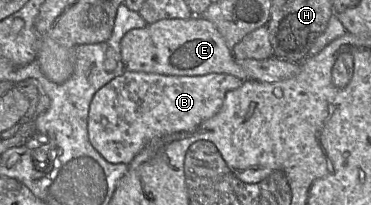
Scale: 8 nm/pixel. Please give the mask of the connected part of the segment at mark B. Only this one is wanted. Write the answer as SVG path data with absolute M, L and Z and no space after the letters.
M125 70L94 94L88 114L89 141L106 161L128 165L153 138L199 127L218 113L227 93L242 85L241 79L224 73L173 76Z

